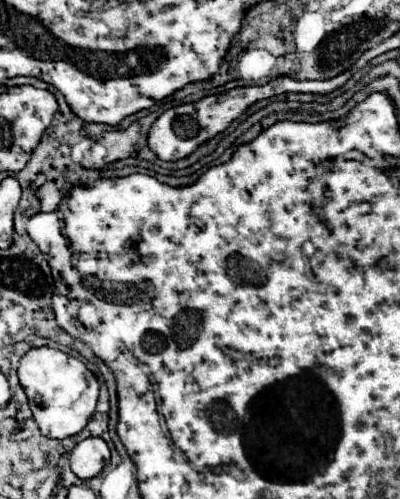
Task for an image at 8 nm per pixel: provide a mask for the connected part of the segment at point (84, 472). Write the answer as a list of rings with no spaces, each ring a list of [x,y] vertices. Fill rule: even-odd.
[[[98,436],[78,442],[70,454],[70,468],[82,480],[98,476],[108,462],[110,462],[108,444]]]

